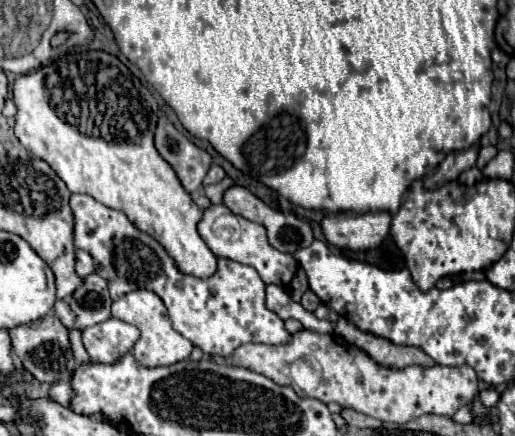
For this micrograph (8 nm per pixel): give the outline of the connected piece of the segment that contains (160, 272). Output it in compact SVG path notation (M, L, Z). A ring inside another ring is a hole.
M72 194L70 208L74 214L74 246L86 250L94 258L96 274L108 282L112 300L118 300L136 288L156 292L168 308L174 330L210 356L228 358L238 346L248 342L288 344L292 340L284 322L266 308L266 284L252 266L228 258L216 258L216 272L200 280L180 272L164 246L138 230L124 212L112 210L88 194Z

